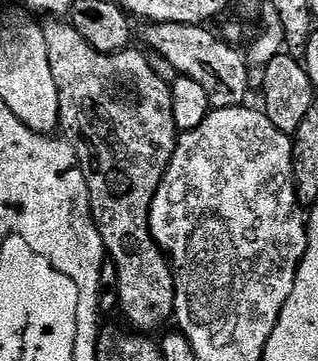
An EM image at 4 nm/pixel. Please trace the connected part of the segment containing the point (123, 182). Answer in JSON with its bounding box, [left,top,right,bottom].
[41,19,179,335]

